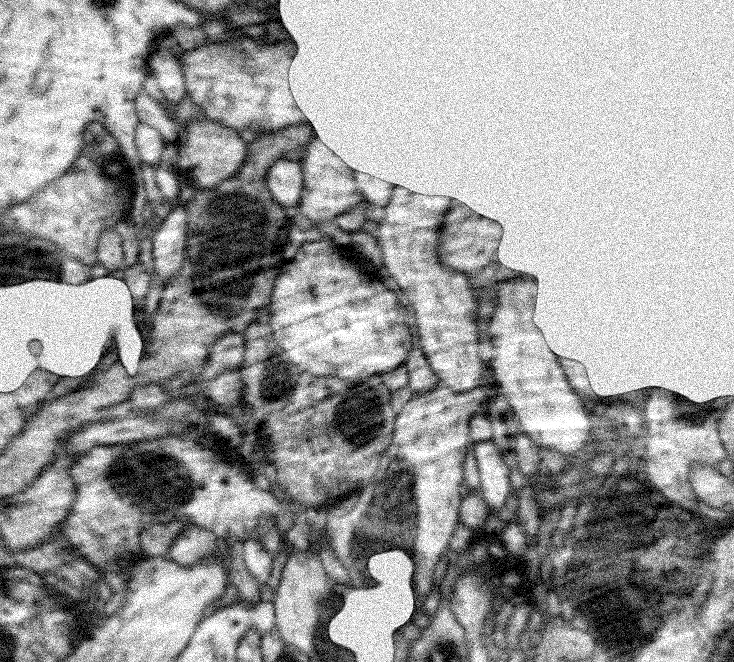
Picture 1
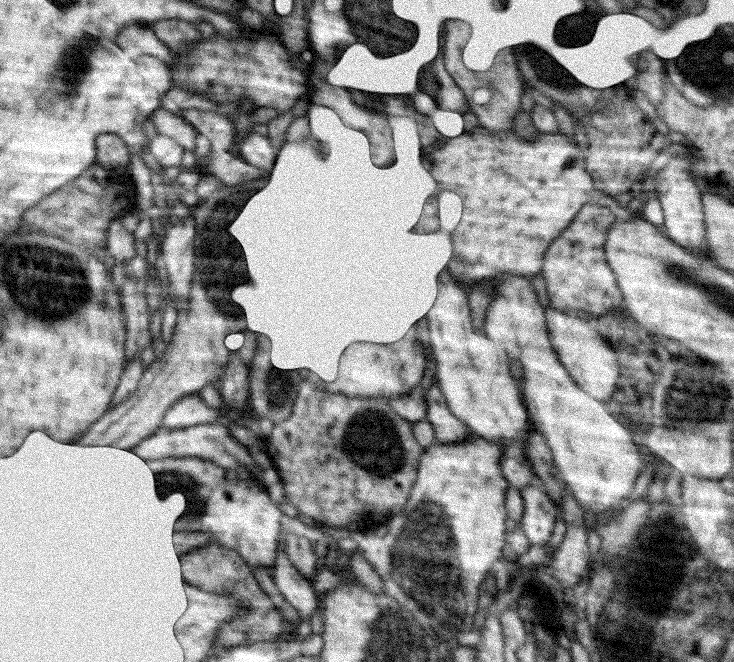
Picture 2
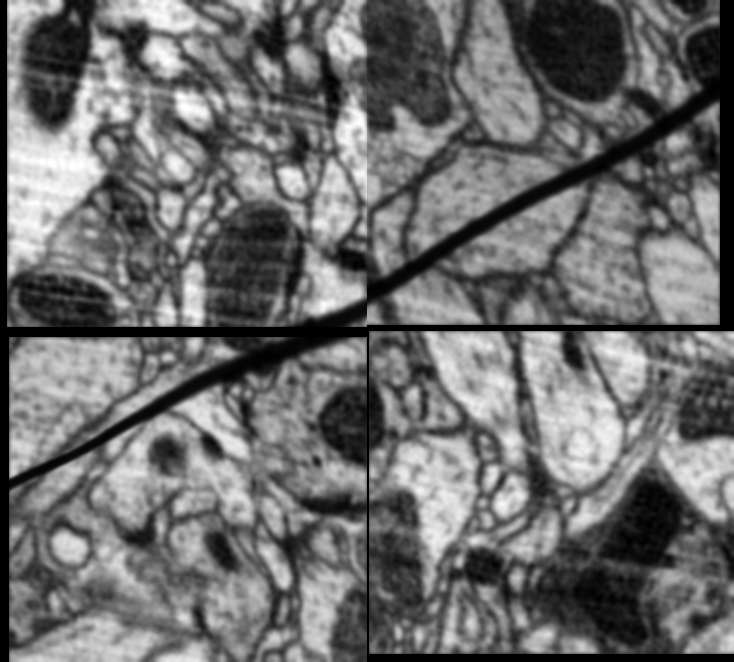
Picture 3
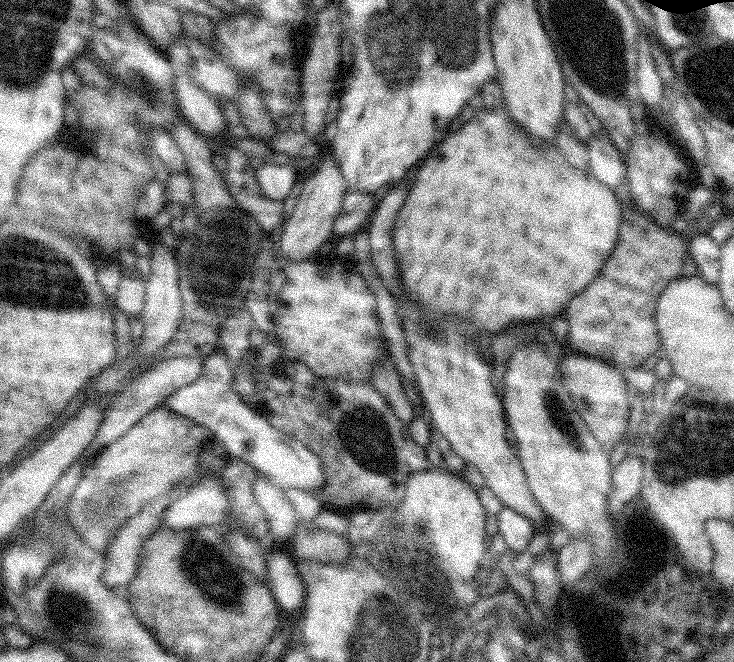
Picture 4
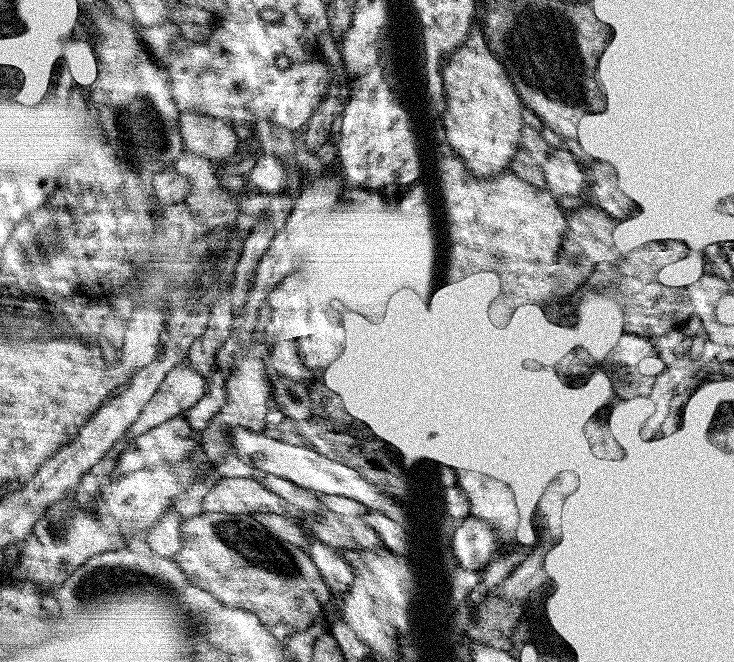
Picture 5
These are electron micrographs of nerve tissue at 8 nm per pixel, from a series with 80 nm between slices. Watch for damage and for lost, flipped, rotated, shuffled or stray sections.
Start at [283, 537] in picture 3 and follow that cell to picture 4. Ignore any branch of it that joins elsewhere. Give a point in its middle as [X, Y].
[283, 519]

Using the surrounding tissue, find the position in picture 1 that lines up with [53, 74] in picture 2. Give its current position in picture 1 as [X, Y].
[49, 51]

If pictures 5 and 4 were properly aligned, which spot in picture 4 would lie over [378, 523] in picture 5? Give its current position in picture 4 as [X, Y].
[332, 522]

